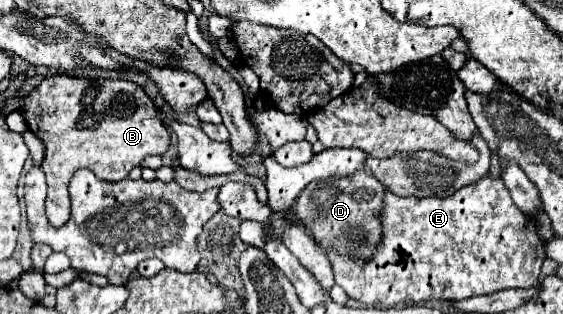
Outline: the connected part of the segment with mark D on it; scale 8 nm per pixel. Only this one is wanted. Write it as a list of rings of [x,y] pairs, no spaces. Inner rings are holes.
[[[356,172],[352,178],[334,178],[324,184],[310,182],[300,192],[298,202],[294,204],[294,210],[298,220],[306,226],[306,232],[316,240],[320,248],[334,248],[342,254],[348,254],[352,258],[360,258],[362,262],[366,262],[368,258],[372,258],[374,248],[382,242],[380,210],[384,204],[384,192],[386,188],[372,174]],[[354,230],[368,244],[354,244],[354,240],[350,242],[348,234],[352,234]]]

